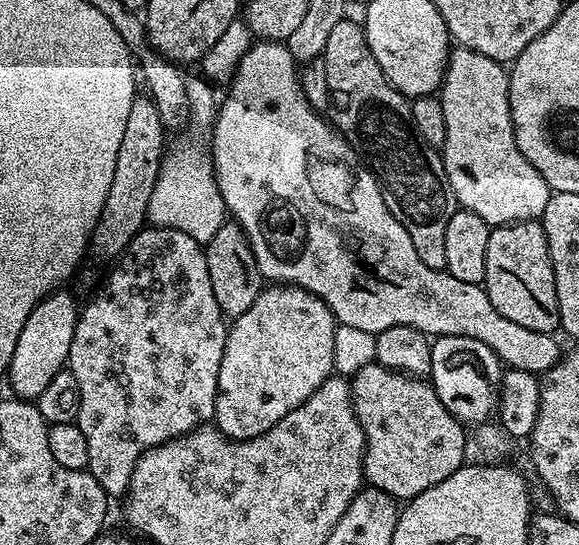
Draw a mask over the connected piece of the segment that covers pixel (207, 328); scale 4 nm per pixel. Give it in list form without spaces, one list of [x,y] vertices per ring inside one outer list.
[[[147,225],[142,232],[127,245],[125,251],[113,260],[114,268],[106,275],[102,288],[90,299],[90,304],[81,308],[78,324],[72,337],[70,362],[68,370],[76,377],[80,384],[80,413],[77,425],[80,433],[84,433],[88,444],[88,470],[92,477],[104,488],[107,496],[125,496],[130,488],[130,478],[134,472],[134,462],[148,449],[167,443],[169,439],[179,439],[203,426],[207,421],[213,420],[216,393],[218,392],[218,378],[220,377],[220,361],[224,357],[226,344],[227,320],[224,318],[219,305],[216,303],[215,294],[212,293],[211,278],[208,277],[208,262],[205,261],[203,244],[197,243],[188,233],[180,233],[180,229],[168,229]]]

